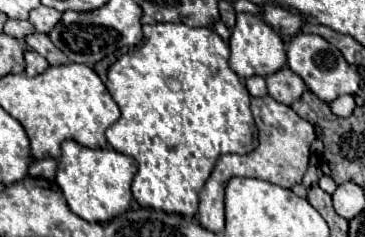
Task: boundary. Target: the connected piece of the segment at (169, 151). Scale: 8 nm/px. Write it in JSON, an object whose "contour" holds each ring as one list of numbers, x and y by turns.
{"contour":[[153,24,153,26,143,26,143,42,139,46,135,46,133,50,129,50,125,56,121,56,107,72,107,90,111,94,111,98,117,102,119,110,121,110,121,118,107,128,107,142,121,154,127,154,127,156,133,156,139,164,139,170,133,178,133,196,135,200,143,206,143,208,155,208,155,210,163,210,163,212,169,212,169,214,181,214,185,218,191,218,197,214,197,206,199,206,199,192,205,184,205,180,209,178,217,158,221,154,247,154,255,148,255,142,257,142,257,128,255,128,255,122,253,122,253,116,251,116,251,108,249,108,249,102,251,102,251,96,245,88,245,84,239,80,239,76,229,68,227,64,229,60,229,46,221,40,221,36,217,32,213,32,211,28,189,28,185,24]]}

